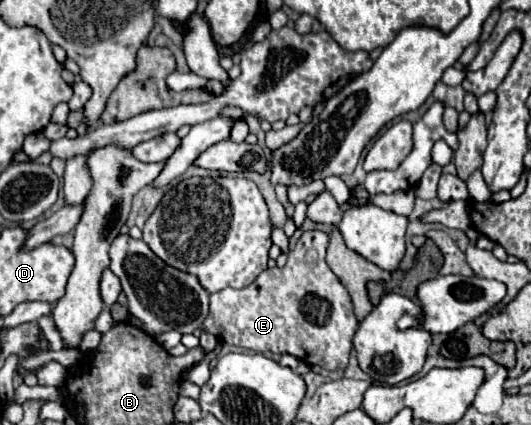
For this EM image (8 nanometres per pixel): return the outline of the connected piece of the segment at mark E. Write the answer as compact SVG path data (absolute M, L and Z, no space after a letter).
M303 232L283 268L267 268L243 290L225 288L211 294L211 310L203 330L217 336L219 342L245 350L291 354L309 366L317 364L325 370L347 368L353 350L351 340L359 322L349 292L325 262L327 244L329 236L325 232Z

